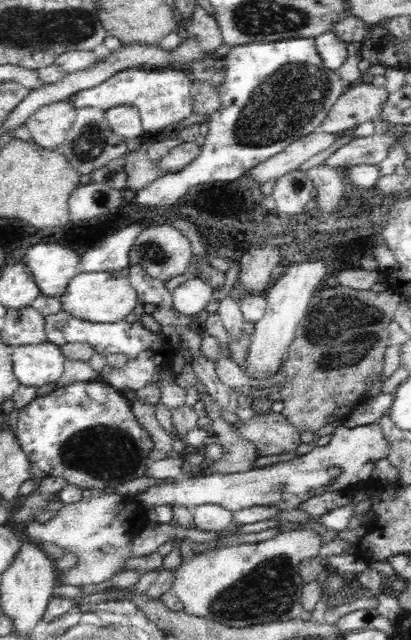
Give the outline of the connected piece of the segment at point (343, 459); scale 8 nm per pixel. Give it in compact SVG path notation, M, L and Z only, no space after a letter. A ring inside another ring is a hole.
M377 421L373 424L356 426L356 428L346 428L342 424L333 431L331 436L332 440L327 446L317 446L309 454L298 455L292 460L286 460L286 462L254 468L247 472L216 473L210 476L181 478L180 480L173 480L170 484L154 485L152 488L133 496L134 503L136 508L146 512L154 506L186 507L188 509L199 507L202 504L217 504L232 512L251 506L276 507L280 511L290 511L294 508L298 509L300 504L305 504L313 496L320 496L336 489L346 489L349 485L360 483L360 480L371 479L371 472L377 460L387 458L387 454L390 454L390 441L384 439L384 433L382 433L382 428ZM334 467L340 468L340 474L329 476L328 470Z

